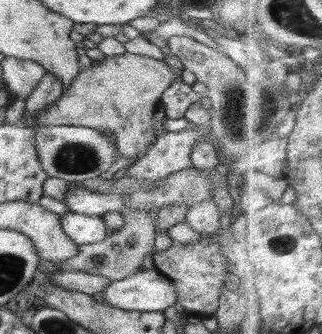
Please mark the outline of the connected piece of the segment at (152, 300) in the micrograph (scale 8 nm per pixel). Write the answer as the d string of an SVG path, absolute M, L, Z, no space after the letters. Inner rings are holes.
M141 268L137 273L107 284L105 304L126 311L161 312L177 302L173 282L155 270Z

